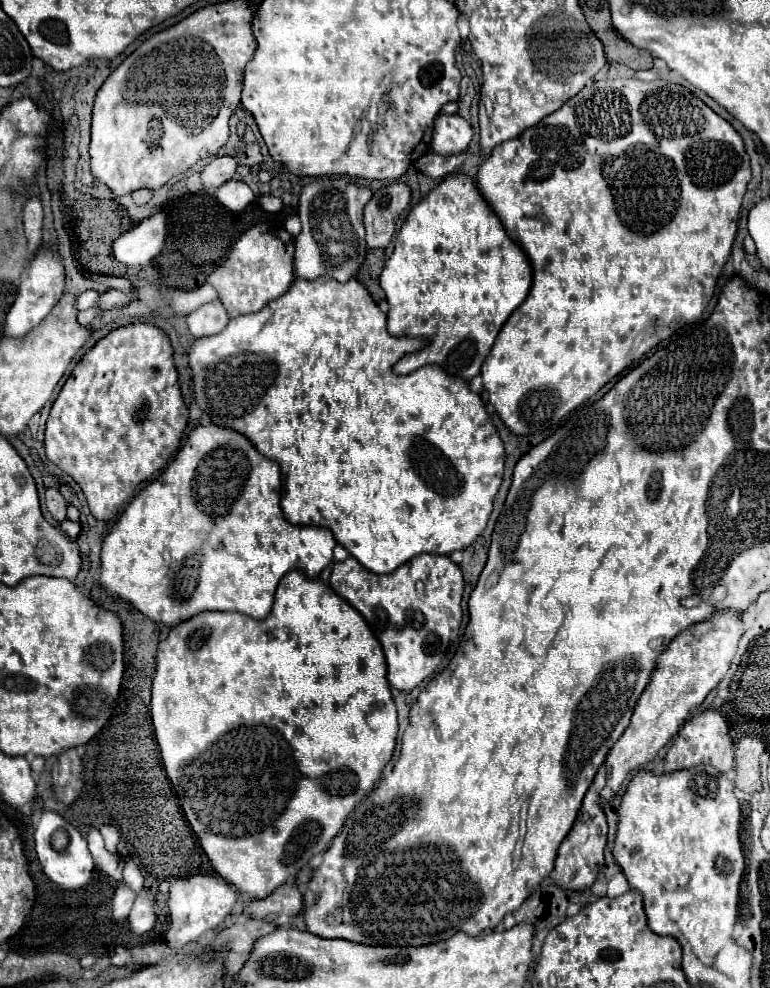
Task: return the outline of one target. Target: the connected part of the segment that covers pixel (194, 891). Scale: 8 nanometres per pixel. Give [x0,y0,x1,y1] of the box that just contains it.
[168,876,238,944]

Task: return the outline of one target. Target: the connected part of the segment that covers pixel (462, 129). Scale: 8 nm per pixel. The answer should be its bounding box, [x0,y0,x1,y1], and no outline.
[432,114,472,154]

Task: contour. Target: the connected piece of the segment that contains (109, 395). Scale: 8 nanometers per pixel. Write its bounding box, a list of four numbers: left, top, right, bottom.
[44,324,188,520]

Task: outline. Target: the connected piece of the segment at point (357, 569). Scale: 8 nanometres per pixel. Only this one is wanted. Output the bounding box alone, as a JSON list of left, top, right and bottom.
[330,554,464,690]

